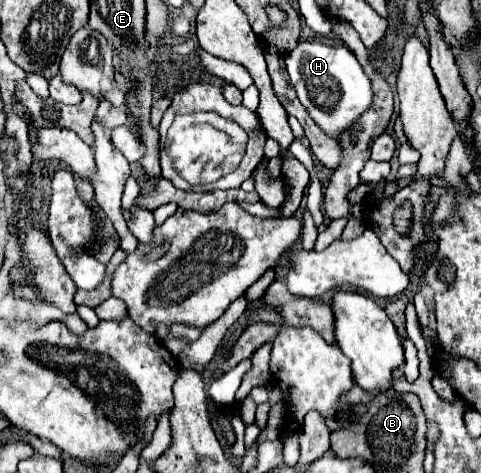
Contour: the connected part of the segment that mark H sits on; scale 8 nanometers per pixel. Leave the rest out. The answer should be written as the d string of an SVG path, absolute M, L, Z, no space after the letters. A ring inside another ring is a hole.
M300 40L298 48L286 56L286 70L300 102L310 112L312 120L332 138L338 138L338 134L350 128L354 120L370 106L370 80L362 72L362 66L358 64L352 50L348 50L344 44L330 46L322 42Z

